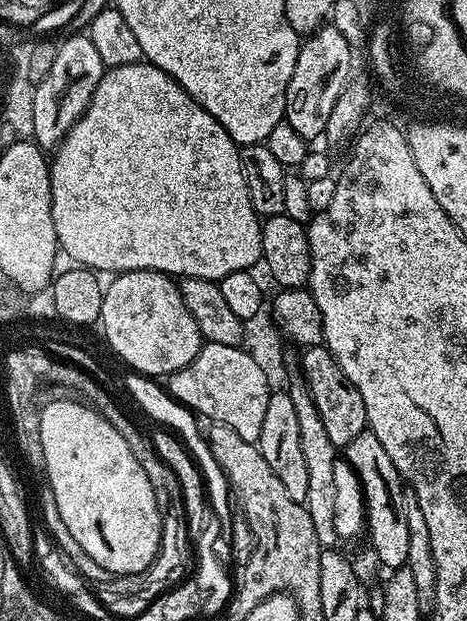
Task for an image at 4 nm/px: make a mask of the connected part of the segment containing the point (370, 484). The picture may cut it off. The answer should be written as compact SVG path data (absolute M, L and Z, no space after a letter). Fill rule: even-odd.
M364 430L344 448L344 458L350 463L363 489L366 502L365 530L370 533L369 546L376 549L382 567L388 569L405 568L408 561L408 517L404 513L404 480L398 474L392 457L388 457L384 445L376 438L376 433Z

